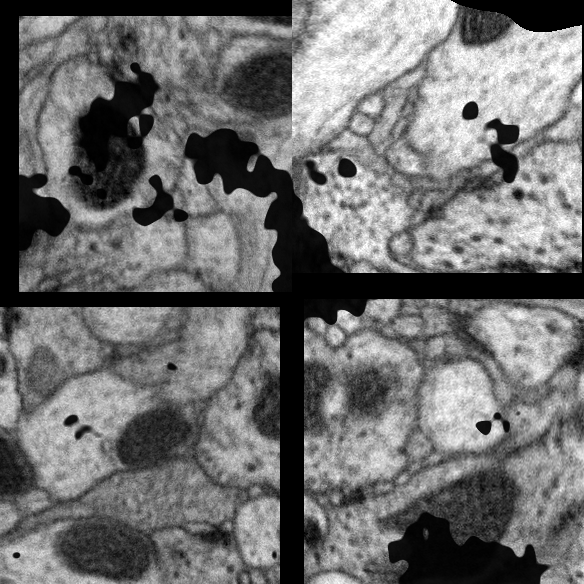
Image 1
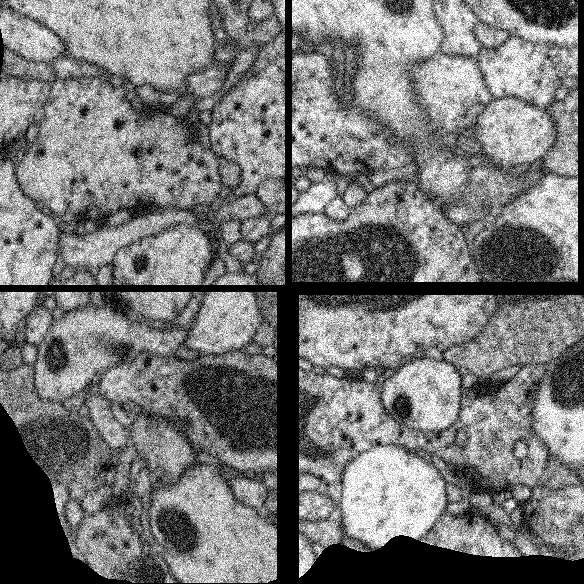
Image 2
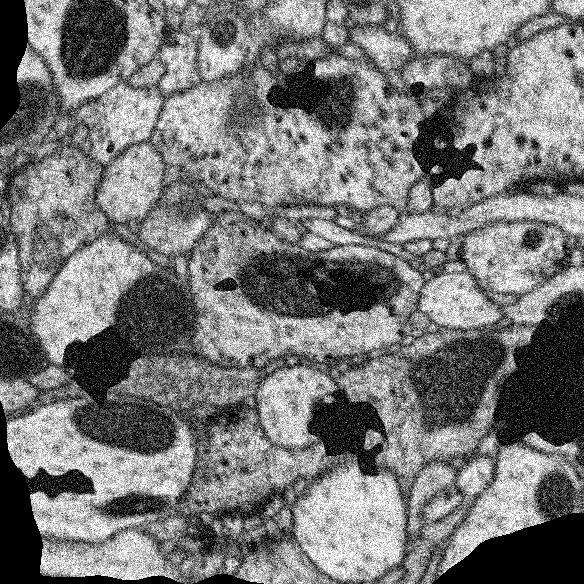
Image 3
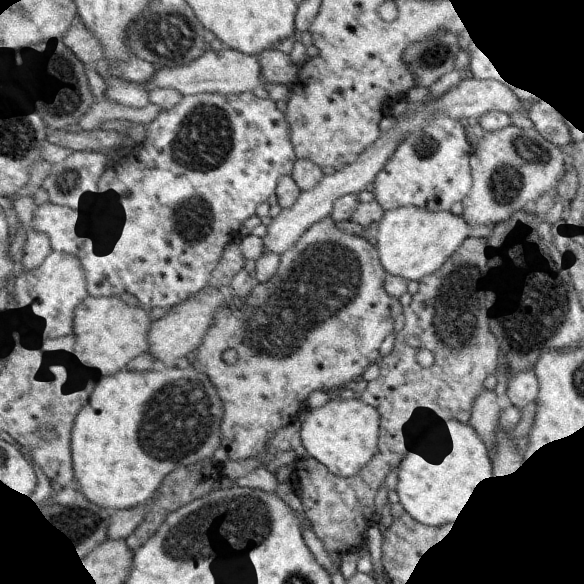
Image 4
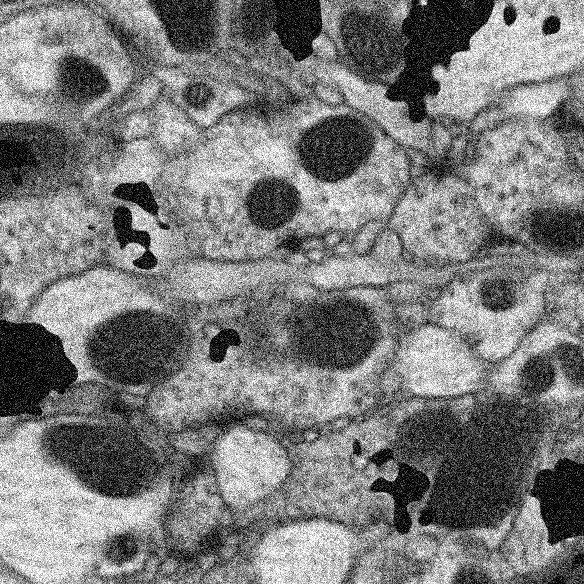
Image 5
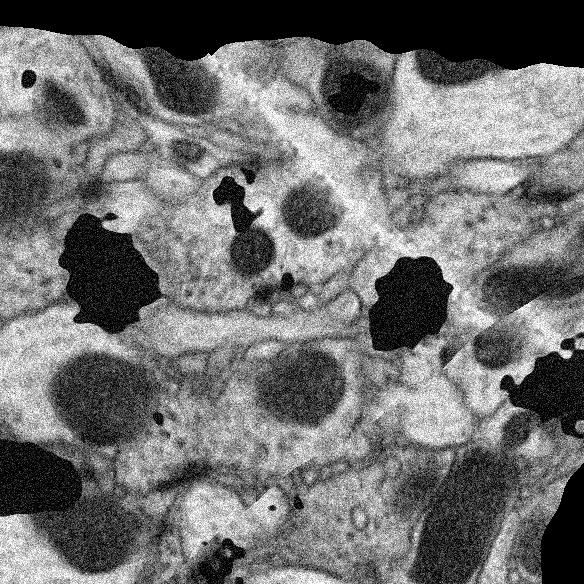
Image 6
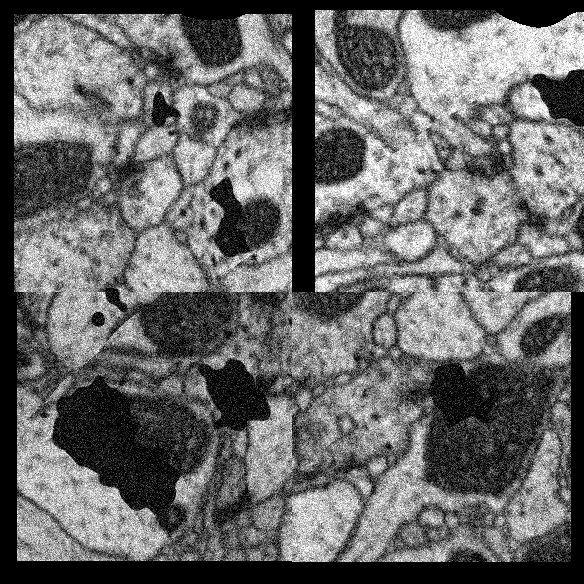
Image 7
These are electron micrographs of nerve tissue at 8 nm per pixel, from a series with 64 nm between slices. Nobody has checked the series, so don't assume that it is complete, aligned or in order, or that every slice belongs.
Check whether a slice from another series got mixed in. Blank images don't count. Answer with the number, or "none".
none

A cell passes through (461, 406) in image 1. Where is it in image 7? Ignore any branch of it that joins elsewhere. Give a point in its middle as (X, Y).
(434, 325)

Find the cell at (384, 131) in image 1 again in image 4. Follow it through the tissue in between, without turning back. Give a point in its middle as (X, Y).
(167, 33)

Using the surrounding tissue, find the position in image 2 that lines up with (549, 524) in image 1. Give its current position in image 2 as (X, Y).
(162, 417)

